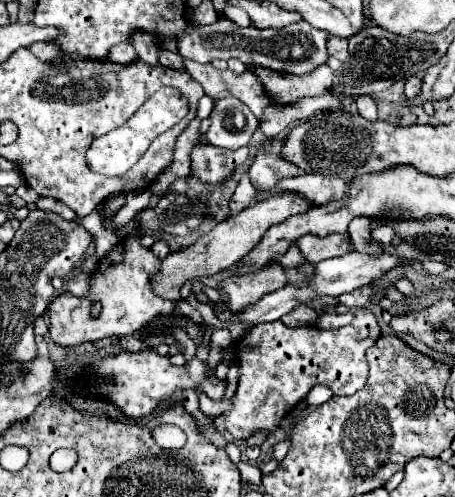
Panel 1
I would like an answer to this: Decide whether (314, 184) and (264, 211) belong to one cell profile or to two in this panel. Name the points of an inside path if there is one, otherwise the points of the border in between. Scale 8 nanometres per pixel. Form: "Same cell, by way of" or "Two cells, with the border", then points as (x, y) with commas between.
Two cells, with the border (253, 202), (265, 201), (270, 197), (276, 197), (276, 195), (283, 195), (284, 193), (295, 193), (304, 196), (311, 203), (311, 206)

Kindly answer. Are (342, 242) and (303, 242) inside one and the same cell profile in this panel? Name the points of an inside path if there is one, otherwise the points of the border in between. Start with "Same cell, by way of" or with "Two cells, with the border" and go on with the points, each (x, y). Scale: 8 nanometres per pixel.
Same cell, by way of (323, 243)

